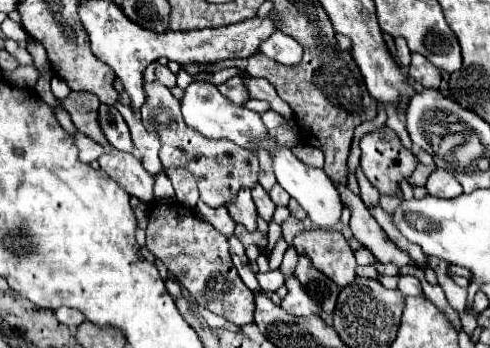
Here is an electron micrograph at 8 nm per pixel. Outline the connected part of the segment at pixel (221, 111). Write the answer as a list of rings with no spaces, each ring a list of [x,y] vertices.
[[[205,81],[191,83],[185,89],[185,95],[181,99],[181,113],[183,113],[187,127],[197,129],[199,133],[203,133],[209,139],[229,139],[241,147],[249,147],[251,137],[261,137],[261,133],[267,133],[259,113],[231,103],[225,95],[219,93],[215,85],[205,83]]]

